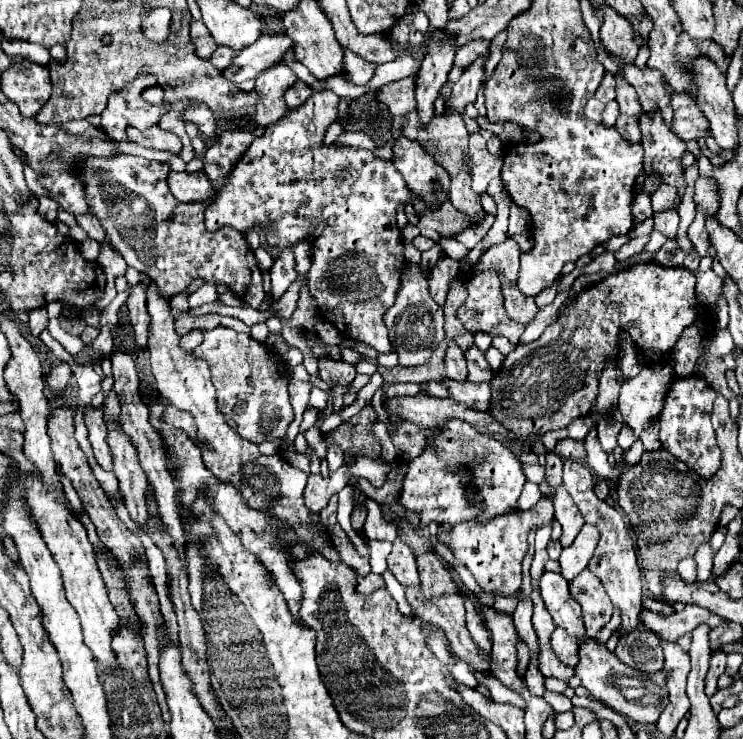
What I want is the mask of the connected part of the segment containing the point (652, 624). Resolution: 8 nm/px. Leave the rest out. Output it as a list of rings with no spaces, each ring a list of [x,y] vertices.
[[[688,604],[682,612],[674,612],[668,616],[656,614],[656,612],[650,612],[644,608],[640,614],[640,620],[642,620],[644,630],[658,634],[666,642],[676,642],[686,632],[692,632],[696,628],[696,624],[706,622],[706,624],[712,624],[712,628],[714,628],[716,624],[724,622],[716,614],[708,612],[706,608],[694,606],[694,604]]]

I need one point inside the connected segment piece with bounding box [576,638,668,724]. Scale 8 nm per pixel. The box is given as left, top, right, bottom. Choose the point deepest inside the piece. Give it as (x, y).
(641, 697)

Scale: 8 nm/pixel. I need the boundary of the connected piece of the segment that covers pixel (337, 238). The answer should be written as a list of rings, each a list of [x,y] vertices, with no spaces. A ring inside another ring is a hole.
[[[332,90],[314,92],[308,104],[300,110],[292,110],[284,120],[270,124],[264,136],[256,138],[244,152],[240,162],[232,168],[226,184],[218,190],[216,200],[208,206],[206,228],[214,232],[220,226],[232,226],[236,230],[250,230],[260,224],[266,226],[276,222],[276,232],[268,234],[268,244],[276,256],[284,248],[296,246],[306,240],[312,248],[312,268],[308,272],[310,294],[318,302],[322,318],[332,322],[346,338],[364,342],[378,352],[394,352],[384,324],[384,314],[396,300],[400,288],[402,270],[406,268],[406,258],[402,256],[402,238],[398,238],[396,226],[396,206],[400,202],[410,202],[408,188],[398,174],[388,176],[382,182],[382,172],[398,172],[390,160],[378,158],[374,152],[356,150],[348,146],[328,146],[322,142],[328,126],[338,120],[340,98]],[[358,248],[358,258],[342,258]]]

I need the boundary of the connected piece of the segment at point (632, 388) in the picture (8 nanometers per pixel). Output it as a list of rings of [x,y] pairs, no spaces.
[[[668,362],[644,366],[636,378],[622,380],[618,410],[636,436],[640,436],[660,414],[672,380],[674,368]]]

